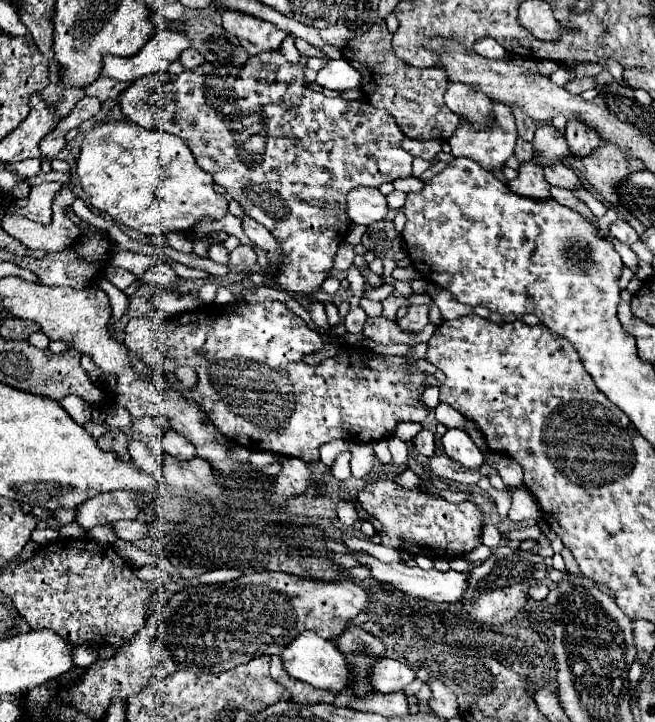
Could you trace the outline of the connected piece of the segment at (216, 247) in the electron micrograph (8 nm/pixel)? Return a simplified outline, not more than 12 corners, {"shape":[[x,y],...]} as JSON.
{"shape":[[220,243],[211,244],[209,257],[229,263],[229,253]]}

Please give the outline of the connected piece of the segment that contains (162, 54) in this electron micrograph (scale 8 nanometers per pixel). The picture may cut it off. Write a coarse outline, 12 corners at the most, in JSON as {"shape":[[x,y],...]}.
{"shape":[[161,29],[133,57],[107,55],[101,75],[135,81],[163,73],[189,47]]}

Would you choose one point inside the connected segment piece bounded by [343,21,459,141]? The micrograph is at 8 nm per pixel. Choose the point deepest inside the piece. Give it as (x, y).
(414, 96)

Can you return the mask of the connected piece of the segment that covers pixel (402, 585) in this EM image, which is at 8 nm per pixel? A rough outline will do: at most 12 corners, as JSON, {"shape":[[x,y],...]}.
{"shape":[[355,555],[371,577],[417,601],[457,603],[467,577]]}

